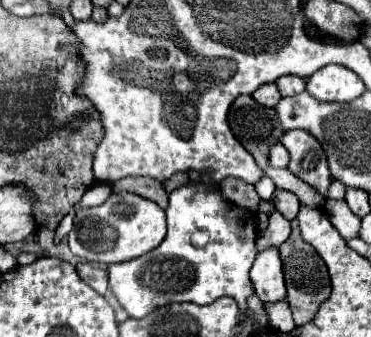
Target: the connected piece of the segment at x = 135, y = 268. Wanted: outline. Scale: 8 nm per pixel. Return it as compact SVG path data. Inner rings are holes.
M203 175L203 181L199 185L191 183L191 185L175 189L169 195L167 235L157 249L145 253L143 257L109 265L109 289L113 291L113 295L121 303L121 307L127 311L127 315L135 317L135 319L141 319L141 317L149 315L151 311L155 311L157 307L163 307L169 303L191 301L197 305L209 305L223 295L233 297L239 303L240 309L245 311L247 297L255 293L251 287L251 279L249 279L249 269L257 255L255 239L257 239L255 215L239 205L225 201L221 197L217 185L213 185Z

